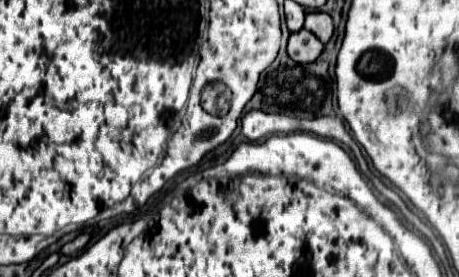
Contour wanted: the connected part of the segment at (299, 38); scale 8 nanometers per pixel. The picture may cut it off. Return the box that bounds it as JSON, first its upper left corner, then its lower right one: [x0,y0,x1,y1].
[287,29,323,63]

